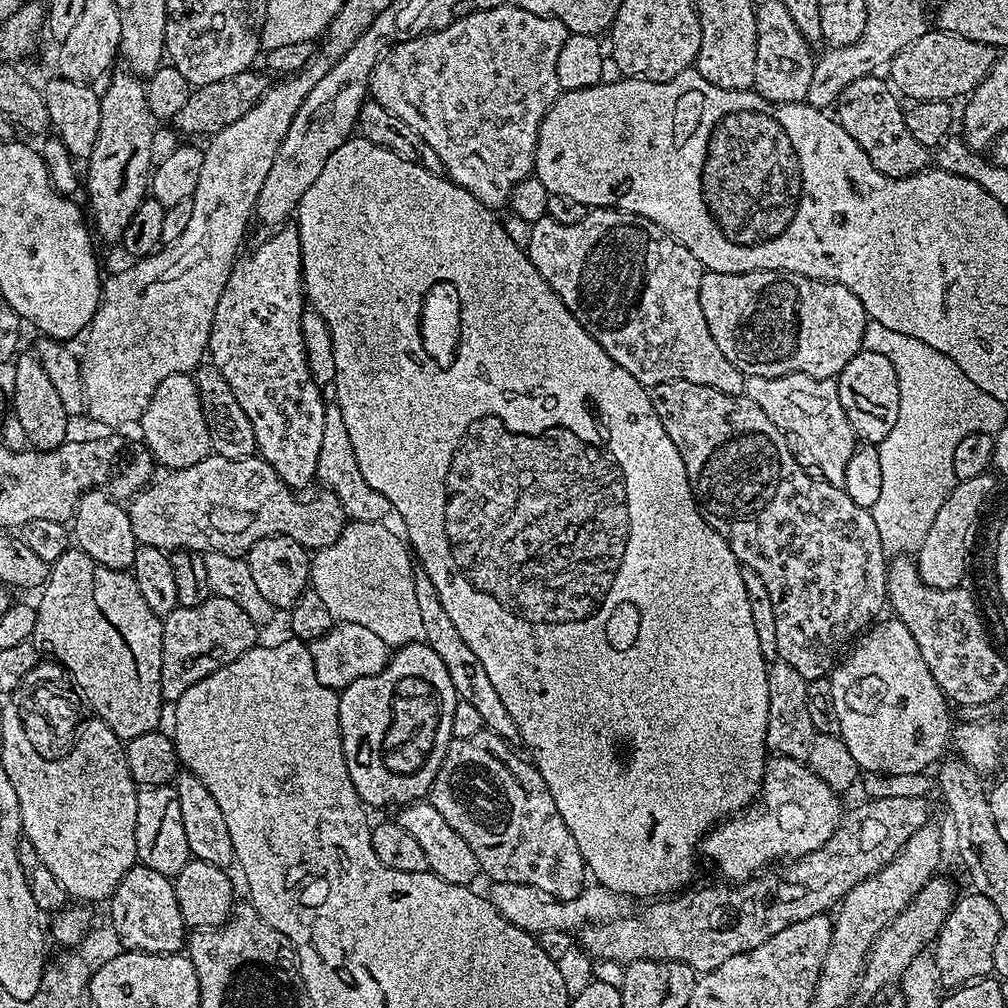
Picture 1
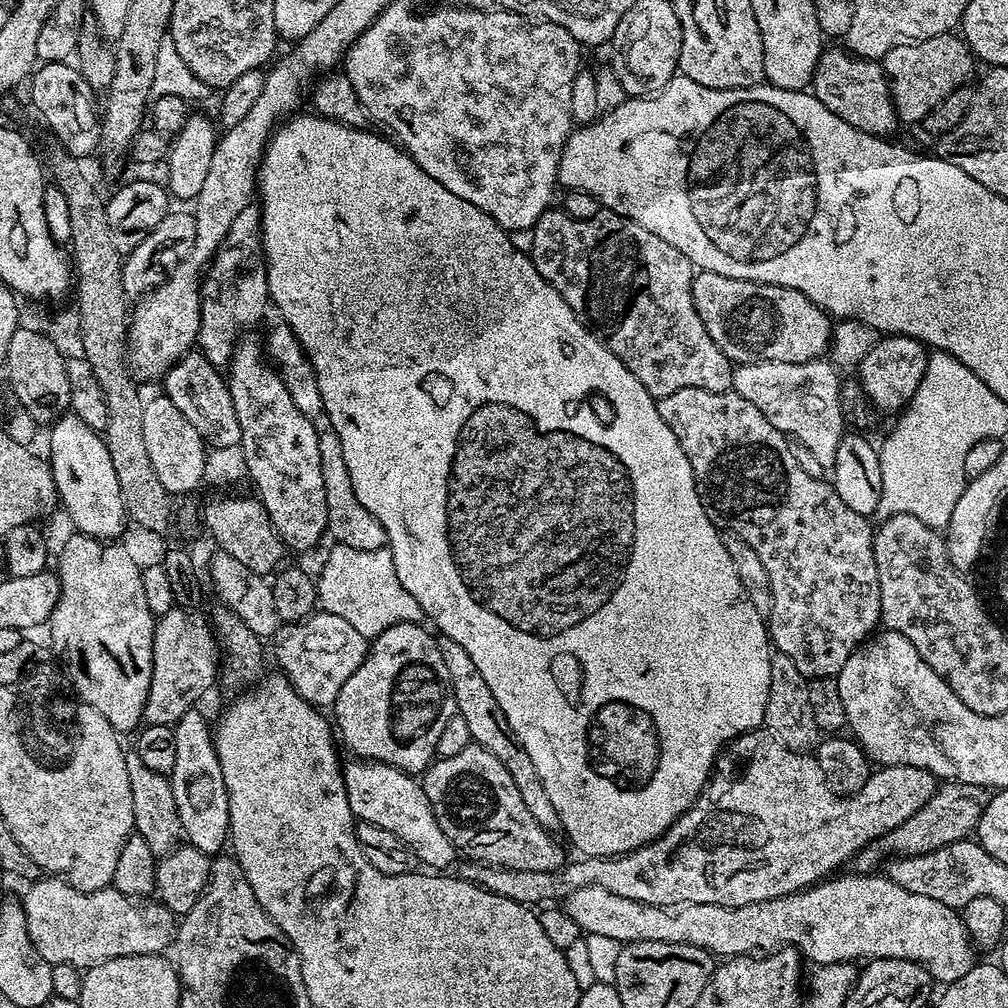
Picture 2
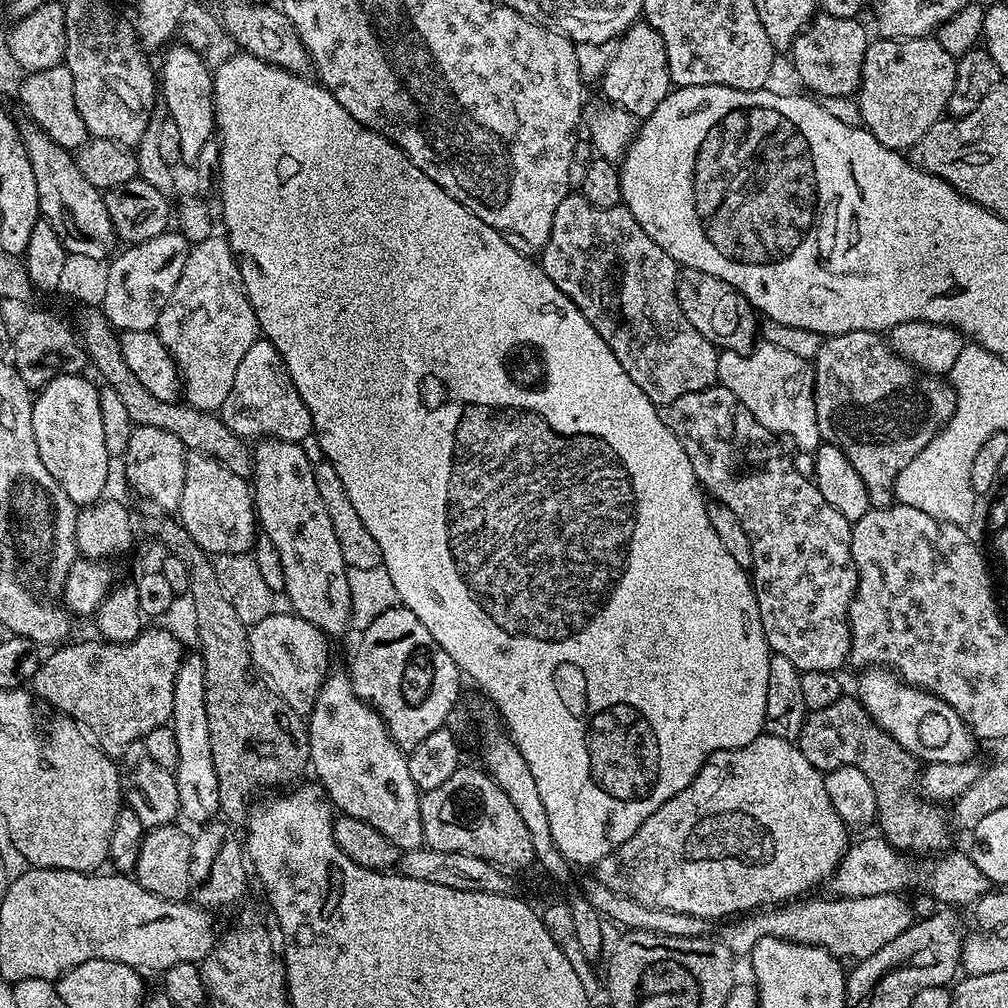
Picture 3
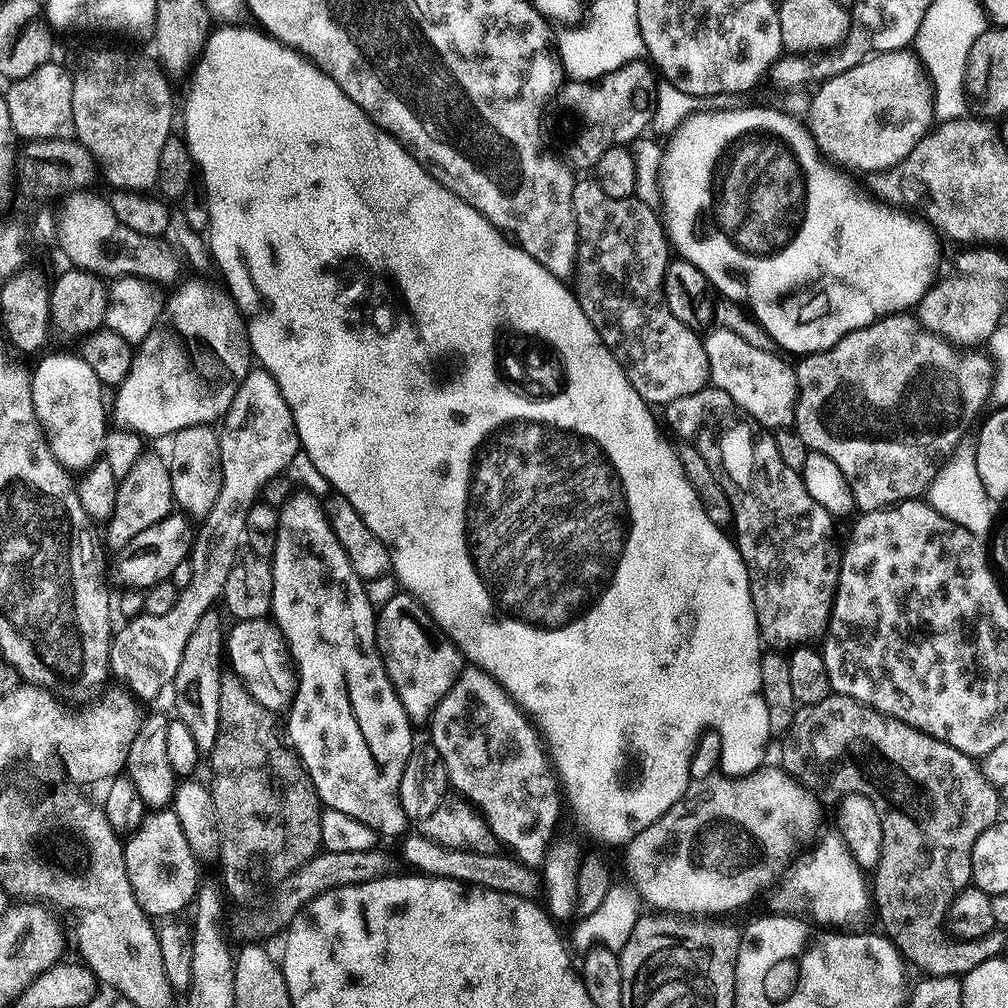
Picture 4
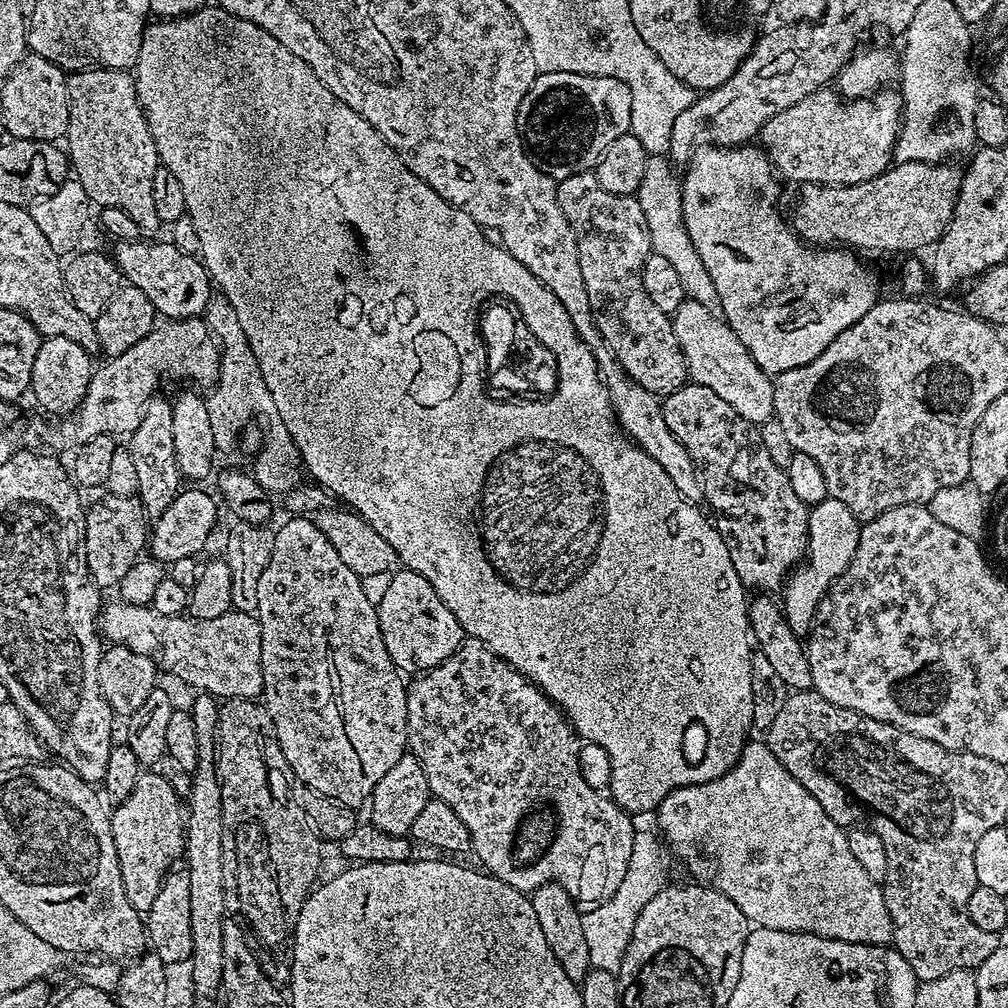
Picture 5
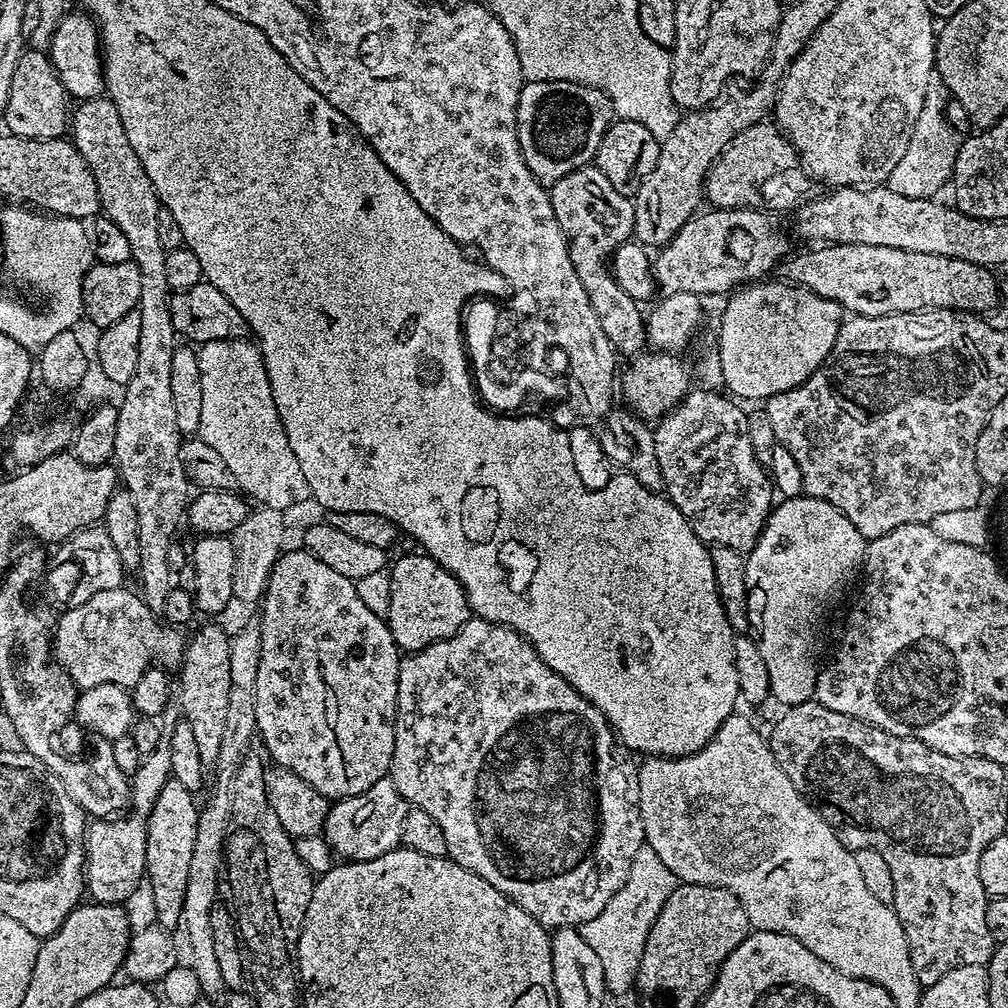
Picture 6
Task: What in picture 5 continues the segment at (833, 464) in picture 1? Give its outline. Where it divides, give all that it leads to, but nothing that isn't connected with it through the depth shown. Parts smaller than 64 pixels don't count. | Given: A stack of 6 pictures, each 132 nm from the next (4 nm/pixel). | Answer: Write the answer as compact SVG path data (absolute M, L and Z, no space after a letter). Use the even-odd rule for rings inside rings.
M684 299L678 310L671 313L674 334L686 358L689 377L702 386L710 386L718 398L730 402L742 418L754 425L762 425L774 416L774 380L760 369L752 355L742 346L732 327L724 323L717 313L706 310L698 302Z

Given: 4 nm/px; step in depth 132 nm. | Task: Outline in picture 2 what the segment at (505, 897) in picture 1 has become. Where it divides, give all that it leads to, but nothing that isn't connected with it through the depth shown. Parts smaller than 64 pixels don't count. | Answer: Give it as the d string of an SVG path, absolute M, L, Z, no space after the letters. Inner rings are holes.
M836 874L831 878L825 878L818 884L812 885L811 888L803 889L799 892L791 892L785 896L778 898L770 898L766 902L750 902L746 906L718 906L717 904L707 904L706 902L682 902L674 906L654 906L647 904L641 900L634 898L622 898L619 894L614 894L611 890L601 890L598 886L582 886L574 888L568 896L564 897L562 907L564 912L584 931L584 934L593 936L594 934L602 934L602 938L614 938L619 940L621 945L630 942L670 942L671 944L689 944L690 946L698 946L705 948L716 958L731 958L733 956L751 956L753 954L767 954L769 952L779 952L782 948L794 948L807 961L813 960L813 965L822 964L846 964L849 962L864 962L867 960L881 960L882 958L898 958L899 960L913 960L924 965L929 972L932 973L933 981L939 982L941 985L947 986L958 982L958 978L962 978L962 974L966 974L978 962L978 952L974 947L972 940L968 937L968 931L964 925L963 915L957 909L946 906L943 902L936 902L933 898L926 898L923 894L914 894L910 890L903 889L902 886L896 885L894 881L889 880L884 874L851 874L852 876L840 876L844 874Z

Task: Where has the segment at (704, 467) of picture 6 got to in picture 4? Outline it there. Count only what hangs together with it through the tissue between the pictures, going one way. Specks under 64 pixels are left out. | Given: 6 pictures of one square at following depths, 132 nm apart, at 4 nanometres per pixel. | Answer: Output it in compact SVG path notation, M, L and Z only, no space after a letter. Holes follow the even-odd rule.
M709 386L698 390L698 394L686 394L686 398L667 404L663 412L669 426L681 436L679 439L693 444L698 454L706 458L706 466L714 470L714 478L718 478L722 490L726 490L726 498L732 507L731 527L736 528L734 543L748 568L761 641L772 650L791 650L819 641L828 631L840 573L842 548L832 537L832 515L810 498L810 490L806 490L799 471L782 462L775 435L758 426L721 388Z

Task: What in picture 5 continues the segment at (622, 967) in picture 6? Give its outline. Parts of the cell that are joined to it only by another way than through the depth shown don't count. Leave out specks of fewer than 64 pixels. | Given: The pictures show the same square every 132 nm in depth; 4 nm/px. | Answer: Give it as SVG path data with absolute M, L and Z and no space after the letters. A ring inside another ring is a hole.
M637 831L634 850L630 850L630 862L618 890L614 890L613 896L606 902L589 907L589 912L585 911L582 915L582 931L586 937L586 950L590 950L592 968L619 973L626 946L630 946L630 934L634 934L634 922L638 922L638 914L642 914L642 909L650 903L650 898L654 898L654 894L665 887L666 880L660 873L661 841L657 833L653 832Z

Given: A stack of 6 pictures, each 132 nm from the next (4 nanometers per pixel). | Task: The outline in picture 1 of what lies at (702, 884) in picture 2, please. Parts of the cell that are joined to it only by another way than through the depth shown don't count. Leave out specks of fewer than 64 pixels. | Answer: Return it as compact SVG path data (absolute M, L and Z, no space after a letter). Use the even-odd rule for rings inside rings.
M773 755L765 763L763 800L764 804L757 803L719 821L698 845L699 851L704 851L705 858L712 860L713 866L733 885L739 886L745 880L752 879L772 866L775 860L784 862L789 858L799 858L818 850L831 838L842 819L841 797L833 788L826 786L826 782L822 782L822 778L818 778L818 774L814 774L805 761L794 758Z

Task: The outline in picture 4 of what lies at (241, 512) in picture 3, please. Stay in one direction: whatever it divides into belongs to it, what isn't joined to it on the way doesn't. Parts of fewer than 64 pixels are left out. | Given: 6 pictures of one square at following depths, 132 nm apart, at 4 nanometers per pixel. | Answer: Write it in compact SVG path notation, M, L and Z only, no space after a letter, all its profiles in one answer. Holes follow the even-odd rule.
M206 424L190 426L175 432L170 444L172 449L166 452L166 456L175 507L189 518L208 516L218 498L218 490L222 490L222 458L217 429Z

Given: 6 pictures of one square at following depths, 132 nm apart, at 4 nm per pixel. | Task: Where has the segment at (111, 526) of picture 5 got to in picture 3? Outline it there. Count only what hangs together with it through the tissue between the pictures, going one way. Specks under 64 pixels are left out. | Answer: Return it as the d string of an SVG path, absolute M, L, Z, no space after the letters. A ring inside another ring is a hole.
M142 425L133 427L130 434L130 446L124 451L122 463L124 463L124 476L132 488L137 488L150 503L156 508L161 508L161 513L172 514L180 507L182 488L186 486L186 466L188 465L189 453L186 451L182 440L168 430L159 429L155 426Z

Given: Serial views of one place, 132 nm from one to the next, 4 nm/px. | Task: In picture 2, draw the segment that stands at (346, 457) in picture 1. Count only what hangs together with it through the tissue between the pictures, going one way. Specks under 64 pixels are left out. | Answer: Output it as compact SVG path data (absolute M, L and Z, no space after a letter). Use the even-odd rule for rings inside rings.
M324 426L319 429L318 454L322 454L322 486L326 486L327 535L333 536L331 539L335 543L354 546L354 550L385 547L388 542L386 530L382 522L378 522L378 518L358 502L358 494L354 494L354 486L350 483L350 470L346 470L346 458L342 458L342 442L338 442L338 434L334 434L332 428Z

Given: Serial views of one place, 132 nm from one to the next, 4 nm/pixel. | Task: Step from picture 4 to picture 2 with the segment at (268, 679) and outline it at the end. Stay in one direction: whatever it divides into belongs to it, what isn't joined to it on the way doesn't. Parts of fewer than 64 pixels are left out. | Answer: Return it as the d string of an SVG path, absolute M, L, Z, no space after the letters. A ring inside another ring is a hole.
M317 610L305 620L299 620L293 624L281 623L274 637L276 643L276 660L280 663L279 671L298 690L306 702L315 704L317 708L324 710L335 705L338 698L338 690L362 666L362 662L368 653L369 637L358 634L346 618L338 618L338 614L330 614L323 610Z

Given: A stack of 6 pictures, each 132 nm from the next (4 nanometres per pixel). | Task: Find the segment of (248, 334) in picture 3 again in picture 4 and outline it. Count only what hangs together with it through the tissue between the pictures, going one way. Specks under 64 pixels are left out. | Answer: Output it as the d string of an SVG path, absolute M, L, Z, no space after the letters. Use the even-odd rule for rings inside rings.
M188 280L173 296L169 295L165 299L164 313L160 316L159 322L154 326L154 330L150 330L150 334L146 334L146 338L140 341L132 357L130 374L126 374L124 381L115 389L117 418L115 421L119 425L130 428L133 432L138 432L145 438L151 438L151 436L171 438L178 430L186 430L190 426L198 426L199 424L212 426L223 421L224 416L228 413L230 402L234 402L236 387L247 378L250 369L253 367L254 357L252 348L248 345L248 325L245 324L244 318L240 315L238 306L232 300L228 289L219 283L216 284L199 284L196 280Z

